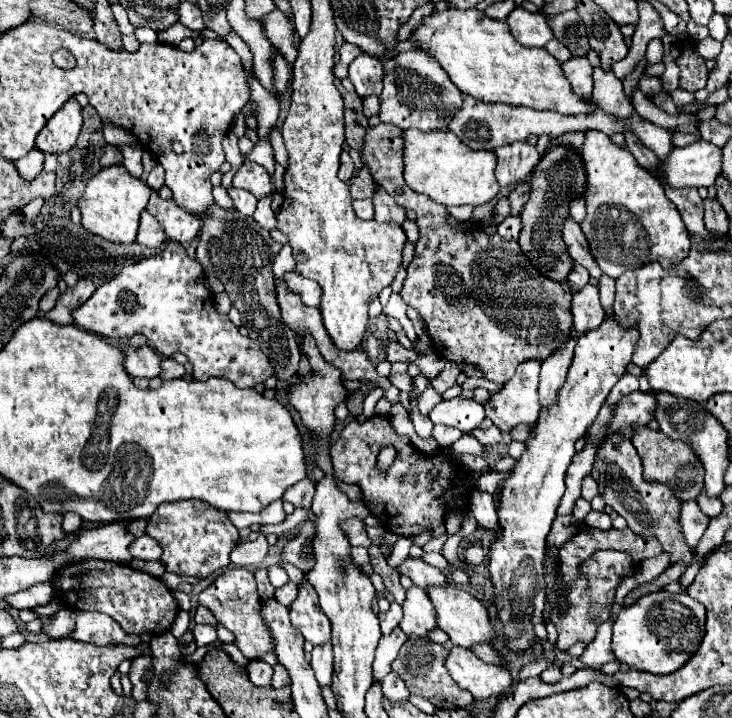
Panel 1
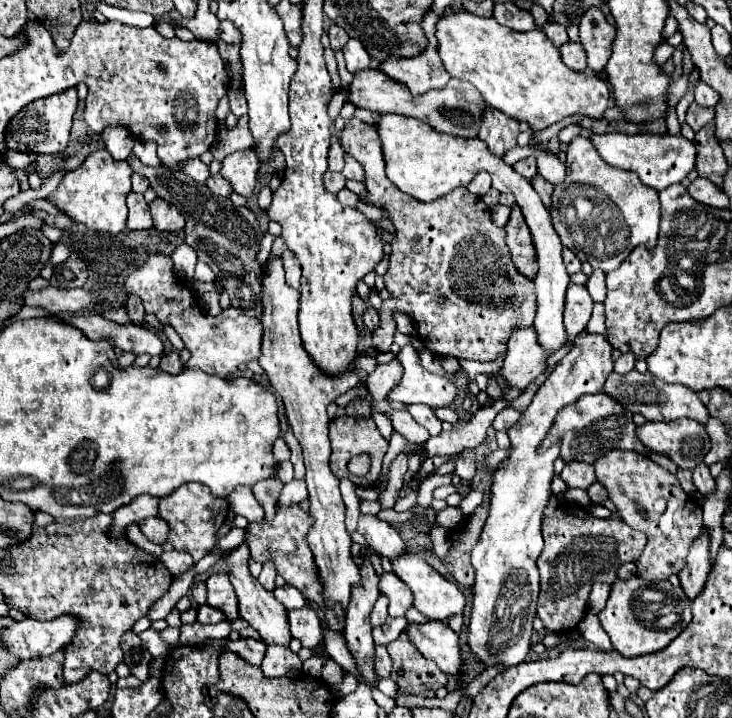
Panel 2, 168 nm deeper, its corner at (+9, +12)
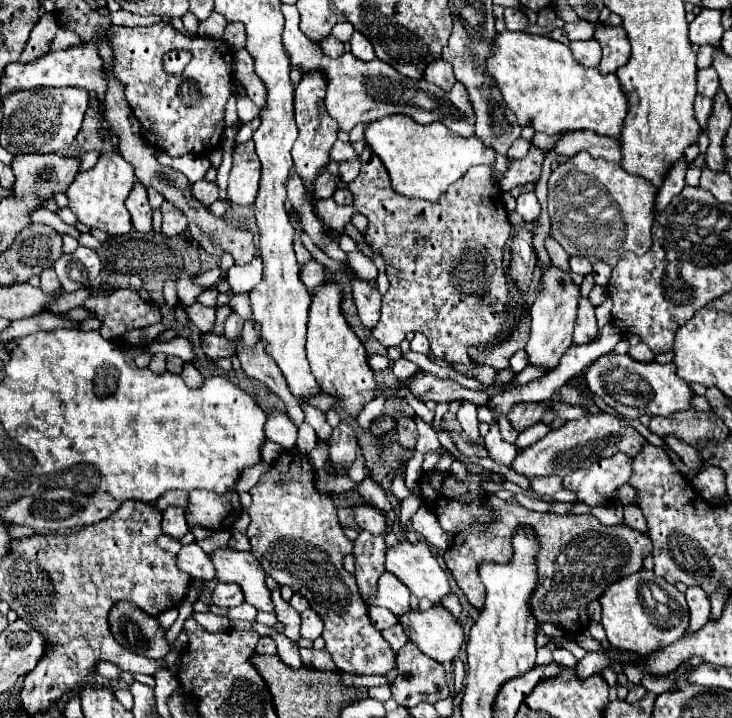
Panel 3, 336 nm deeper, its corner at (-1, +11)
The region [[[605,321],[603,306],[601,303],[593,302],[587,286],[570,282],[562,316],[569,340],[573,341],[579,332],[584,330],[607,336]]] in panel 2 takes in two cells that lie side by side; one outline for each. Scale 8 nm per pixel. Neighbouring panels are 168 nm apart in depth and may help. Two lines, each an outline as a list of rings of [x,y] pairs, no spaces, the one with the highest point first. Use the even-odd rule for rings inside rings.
[[[570,282],[565,297],[564,316],[562,316],[569,340],[573,341],[579,332],[586,329],[593,307],[595,305],[587,286]]]
[[[594,303],[595,307],[593,307],[593,311],[591,314],[591,318],[589,318],[589,322],[587,326],[585,326],[585,330],[587,332],[593,332],[594,334],[605,334],[607,336],[607,329],[605,325],[605,314],[603,310],[603,306],[601,306],[601,303]]]

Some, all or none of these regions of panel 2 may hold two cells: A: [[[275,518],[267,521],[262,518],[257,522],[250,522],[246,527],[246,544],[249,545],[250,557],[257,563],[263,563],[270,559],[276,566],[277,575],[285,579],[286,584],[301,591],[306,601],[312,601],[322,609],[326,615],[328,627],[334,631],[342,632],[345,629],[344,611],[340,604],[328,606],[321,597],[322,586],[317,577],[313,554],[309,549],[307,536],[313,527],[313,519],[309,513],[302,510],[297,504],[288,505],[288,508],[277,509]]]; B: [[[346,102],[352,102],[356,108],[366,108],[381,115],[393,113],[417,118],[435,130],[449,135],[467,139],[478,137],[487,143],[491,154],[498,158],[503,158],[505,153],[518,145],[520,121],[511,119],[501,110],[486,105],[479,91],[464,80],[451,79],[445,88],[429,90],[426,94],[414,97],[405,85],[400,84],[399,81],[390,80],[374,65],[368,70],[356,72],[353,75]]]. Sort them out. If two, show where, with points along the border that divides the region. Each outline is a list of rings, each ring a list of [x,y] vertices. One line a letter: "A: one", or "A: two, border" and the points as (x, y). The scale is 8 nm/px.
A: one
B: two, border (486, 105), (481, 115), (480, 124), (477, 127), (478, 136)

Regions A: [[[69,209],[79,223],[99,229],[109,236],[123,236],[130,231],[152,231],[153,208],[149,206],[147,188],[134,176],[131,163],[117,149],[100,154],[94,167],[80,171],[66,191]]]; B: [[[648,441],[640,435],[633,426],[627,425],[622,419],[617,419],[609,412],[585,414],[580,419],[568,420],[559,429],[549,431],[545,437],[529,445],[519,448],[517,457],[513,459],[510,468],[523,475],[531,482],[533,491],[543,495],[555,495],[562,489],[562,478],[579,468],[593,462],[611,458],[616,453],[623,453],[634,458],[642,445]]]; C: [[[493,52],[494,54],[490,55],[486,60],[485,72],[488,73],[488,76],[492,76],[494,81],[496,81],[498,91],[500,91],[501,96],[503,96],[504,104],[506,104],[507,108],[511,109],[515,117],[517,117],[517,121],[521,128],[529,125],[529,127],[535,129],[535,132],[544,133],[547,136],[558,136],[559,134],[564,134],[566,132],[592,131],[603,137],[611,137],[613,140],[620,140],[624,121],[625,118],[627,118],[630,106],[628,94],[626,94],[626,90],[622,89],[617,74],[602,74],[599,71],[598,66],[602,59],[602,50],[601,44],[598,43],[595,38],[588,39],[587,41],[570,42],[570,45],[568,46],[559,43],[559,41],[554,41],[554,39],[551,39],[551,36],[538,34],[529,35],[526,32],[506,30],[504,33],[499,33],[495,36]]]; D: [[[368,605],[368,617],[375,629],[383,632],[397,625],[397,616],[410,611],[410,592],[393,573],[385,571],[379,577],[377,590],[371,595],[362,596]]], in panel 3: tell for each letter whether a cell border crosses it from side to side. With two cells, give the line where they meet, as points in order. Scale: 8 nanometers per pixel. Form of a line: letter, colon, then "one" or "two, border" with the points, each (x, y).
A: two, border (135, 179), (124, 200), (124, 206), (128, 210), (130, 223), (134, 229)
B: two, border (561, 478), (556, 475), (547, 475), (534, 477), (530, 480)
C: two, border (568, 46), (574, 57), (582, 64), (597, 67)
D: two, border (369, 607), (371, 605), (383, 606), (396, 616)

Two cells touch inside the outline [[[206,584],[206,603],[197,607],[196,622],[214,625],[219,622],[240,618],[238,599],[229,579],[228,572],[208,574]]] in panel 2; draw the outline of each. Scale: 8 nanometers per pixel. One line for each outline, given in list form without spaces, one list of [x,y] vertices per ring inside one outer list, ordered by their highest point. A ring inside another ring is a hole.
[[[228,572],[208,574],[206,584],[206,603],[215,609],[221,609],[226,621],[240,618],[238,599],[229,579]]]
[[[205,603],[205,605],[197,607],[197,623],[205,625],[214,625],[218,624],[219,622],[222,622],[222,620],[226,621],[224,613],[221,612],[221,609],[215,609],[212,606],[208,606],[207,603]]]

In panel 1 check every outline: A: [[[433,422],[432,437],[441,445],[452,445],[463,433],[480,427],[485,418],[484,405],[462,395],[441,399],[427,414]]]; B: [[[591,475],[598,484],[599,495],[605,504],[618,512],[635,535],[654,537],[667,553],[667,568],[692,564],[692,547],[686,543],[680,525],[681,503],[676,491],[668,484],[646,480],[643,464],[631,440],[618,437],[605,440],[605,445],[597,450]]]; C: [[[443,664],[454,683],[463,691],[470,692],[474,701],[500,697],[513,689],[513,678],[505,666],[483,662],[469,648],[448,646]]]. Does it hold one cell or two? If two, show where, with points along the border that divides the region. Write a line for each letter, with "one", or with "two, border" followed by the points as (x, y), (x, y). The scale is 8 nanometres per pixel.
A: two, border (433, 425), (442, 423), (460, 429), (463, 432)
B: one
C: one

